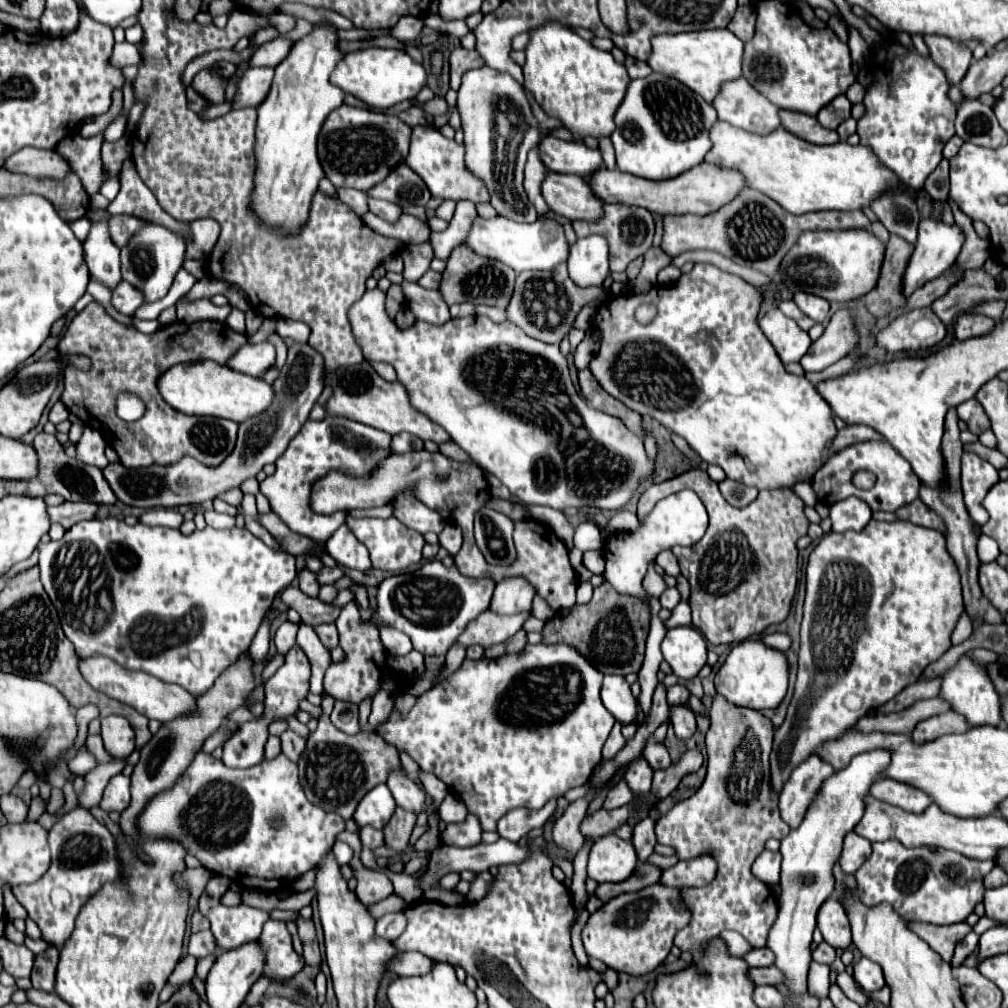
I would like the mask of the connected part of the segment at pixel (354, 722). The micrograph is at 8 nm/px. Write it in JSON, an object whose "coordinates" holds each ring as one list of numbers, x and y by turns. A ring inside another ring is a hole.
{"coordinates":[[336,701,334,709,330,713,330,721,340,727,344,733,354,735,356,731,360,731,360,723,358,723,358,705,352,705,350,701]]}

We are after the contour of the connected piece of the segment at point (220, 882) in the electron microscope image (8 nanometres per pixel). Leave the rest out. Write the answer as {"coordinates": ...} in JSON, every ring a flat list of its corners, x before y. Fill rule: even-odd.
{"coordinates":[[214,875,202,897,200,897,200,913,204,917,210,919,212,923,212,933,216,937,216,945,218,945,218,953,224,953,224,951,232,951,232,949,238,949,246,943,252,943,252,941,258,941,260,933,262,933,262,925,264,921,268,919,268,913,262,911,262,909,254,909,254,907,248,907,248,905,238,905,238,907,224,907,218,903,218,899,221,899,223,894,229,890,230,879,222,877,222,875]]}

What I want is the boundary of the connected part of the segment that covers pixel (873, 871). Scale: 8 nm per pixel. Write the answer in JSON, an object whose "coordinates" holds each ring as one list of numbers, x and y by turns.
{"coordinates":[[892,837,882,843,872,843,872,855,862,863,854,877,862,893,862,903,868,907,888,903,904,921,952,925,964,921,974,907,982,903,982,877,992,867,992,861,972,861,956,851,936,847,904,847]]}

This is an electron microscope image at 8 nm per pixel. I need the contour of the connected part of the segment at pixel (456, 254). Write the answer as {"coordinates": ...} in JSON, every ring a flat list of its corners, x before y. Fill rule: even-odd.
{"coordinates":[[462,243,448,257,448,265,442,273,438,291,448,305,474,303,474,305,492,305,492,307,504,309,510,301,510,295,514,289,514,279,516,279,514,269,508,269,508,265,504,265,500,261,480,257,478,253,472,253,472,249,468,249,468,245]]}

